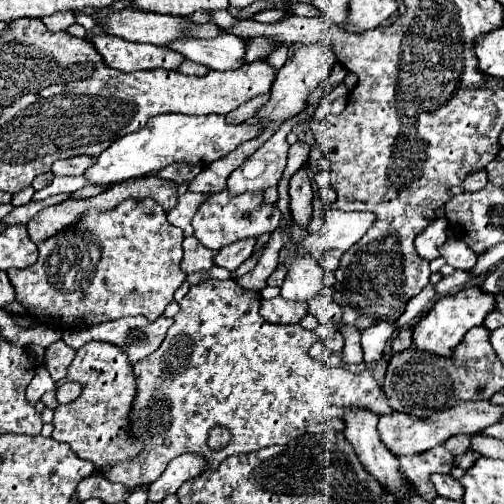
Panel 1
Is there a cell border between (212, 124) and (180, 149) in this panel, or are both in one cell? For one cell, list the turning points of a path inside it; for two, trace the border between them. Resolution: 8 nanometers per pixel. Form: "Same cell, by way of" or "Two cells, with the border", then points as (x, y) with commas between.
Same cell, by way of (196, 139)

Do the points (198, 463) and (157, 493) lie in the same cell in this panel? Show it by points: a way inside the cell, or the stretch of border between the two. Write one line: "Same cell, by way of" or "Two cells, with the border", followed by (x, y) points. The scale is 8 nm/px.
Same cell, by way of (186, 468), (172, 479)

